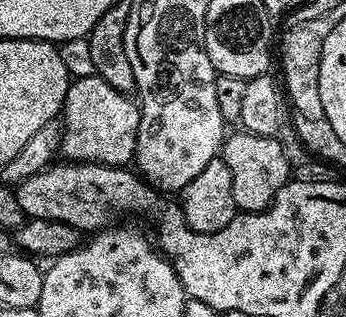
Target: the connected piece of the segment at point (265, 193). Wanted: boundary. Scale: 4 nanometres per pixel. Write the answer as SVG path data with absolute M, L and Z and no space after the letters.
M244 129L230 134L221 145L220 158L231 169L231 189L235 197L238 212L266 211L273 198L283 189L283 185L291 179L291 160L285 156L281 148L280 138L268 139Z

